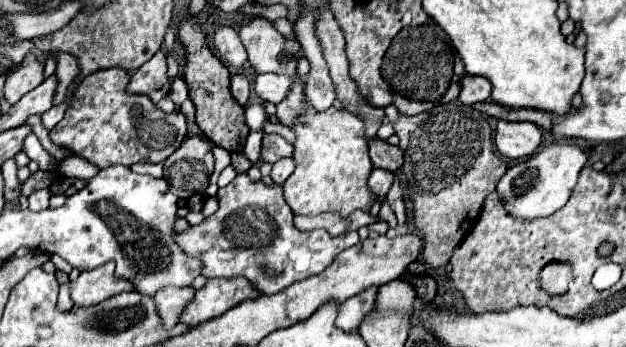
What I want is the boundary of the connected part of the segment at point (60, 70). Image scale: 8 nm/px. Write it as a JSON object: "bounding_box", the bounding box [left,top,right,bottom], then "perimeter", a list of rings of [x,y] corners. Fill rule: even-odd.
{"bounding_box":[49,50,79,104],"perimeter":[[[49,50],[49,54],[55,56],[57,60],[57,80],[59,80],[59,86],[57,86],[57,94],[55,94],[55,104],[59,104],[61,100],[65,100],[65,90],[67,86],[73,82],[73,78],[79,74],[79,66],[77,66],[77,60],[75,56],[67,54],[67,52],[59,52],[59,50]]]}

